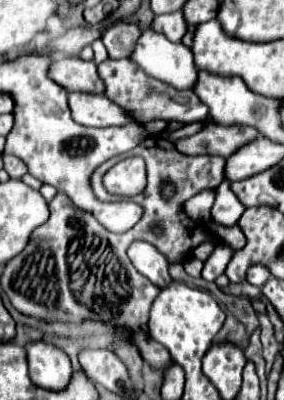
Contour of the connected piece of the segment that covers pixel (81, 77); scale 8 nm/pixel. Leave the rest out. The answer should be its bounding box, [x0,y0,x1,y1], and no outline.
[50,58,104,94]

